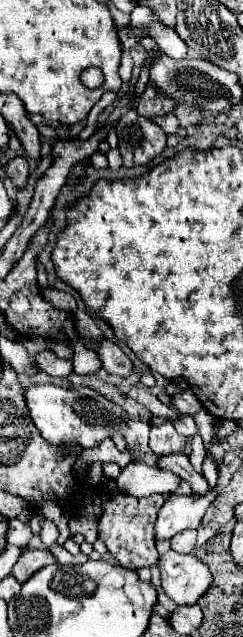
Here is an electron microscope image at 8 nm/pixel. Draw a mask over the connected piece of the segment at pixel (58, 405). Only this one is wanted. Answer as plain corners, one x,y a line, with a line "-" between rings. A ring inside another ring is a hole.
34,385
26,389
26,401
32,415
34,425
40,429
42,437
54,445
62,443
78,443
80,447
96,447
112,433
126,433
128,415
126,409
96,389
80,387
80,389
64,389
56,385

